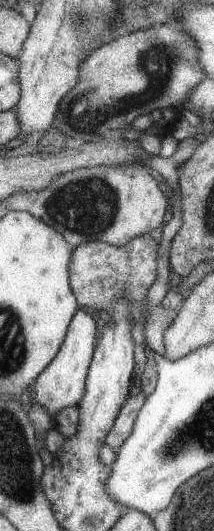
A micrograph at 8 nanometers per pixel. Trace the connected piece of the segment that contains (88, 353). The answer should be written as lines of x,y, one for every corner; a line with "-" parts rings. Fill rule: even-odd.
82,309
75,310
74,318
71,318
67,326
66,336
62,346
59,346
58,354
53,361
35,377
31,386
31,402
41,406
53,423
55,414
61,412
67,406
76,406
82,400
86,390
86,376
89,372
90,362
93,360
93,346
95,346
95,324
89,314

